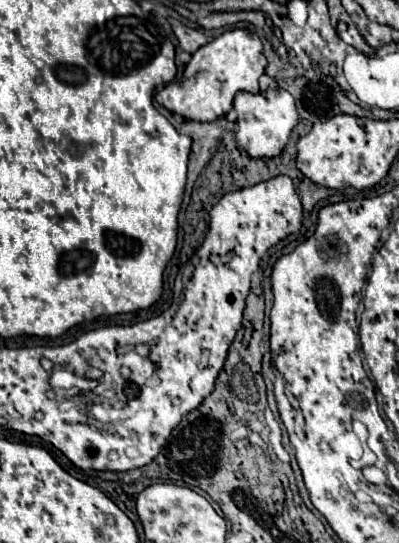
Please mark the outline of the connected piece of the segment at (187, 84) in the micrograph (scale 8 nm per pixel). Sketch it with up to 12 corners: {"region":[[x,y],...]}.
{"region":[[234,28],[192,54],[158,90],[166,110],[196,122],[226,116],[258,92],[262,42]]}

